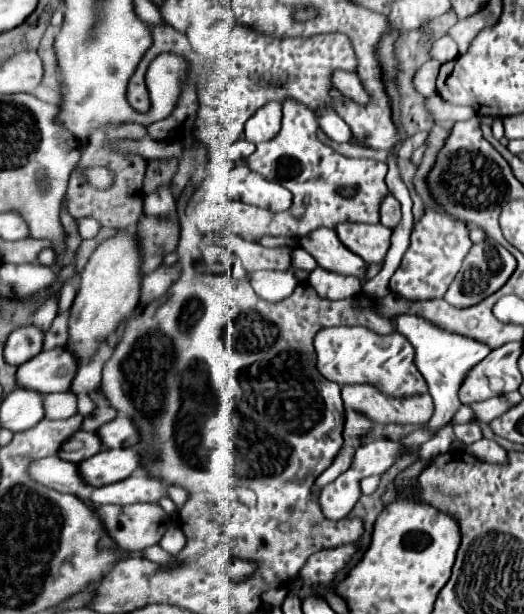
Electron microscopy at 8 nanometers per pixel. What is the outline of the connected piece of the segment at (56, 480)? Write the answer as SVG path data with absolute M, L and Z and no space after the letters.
M58 457L36 459L28 465L28 475L36 483L60 493L78 493L86 485L78 475L78 465L62 461Z

